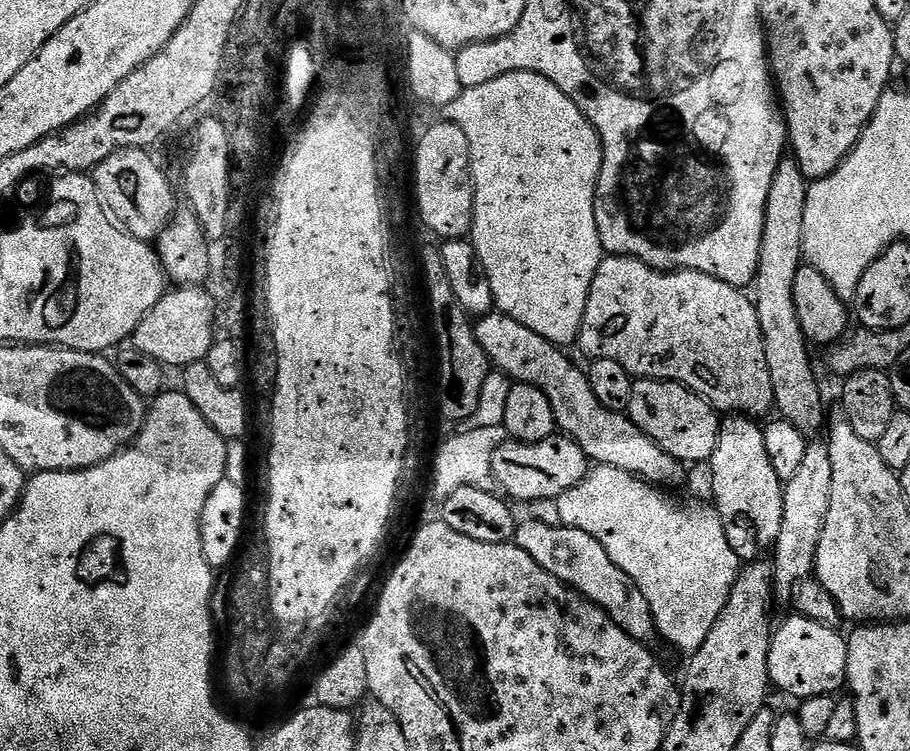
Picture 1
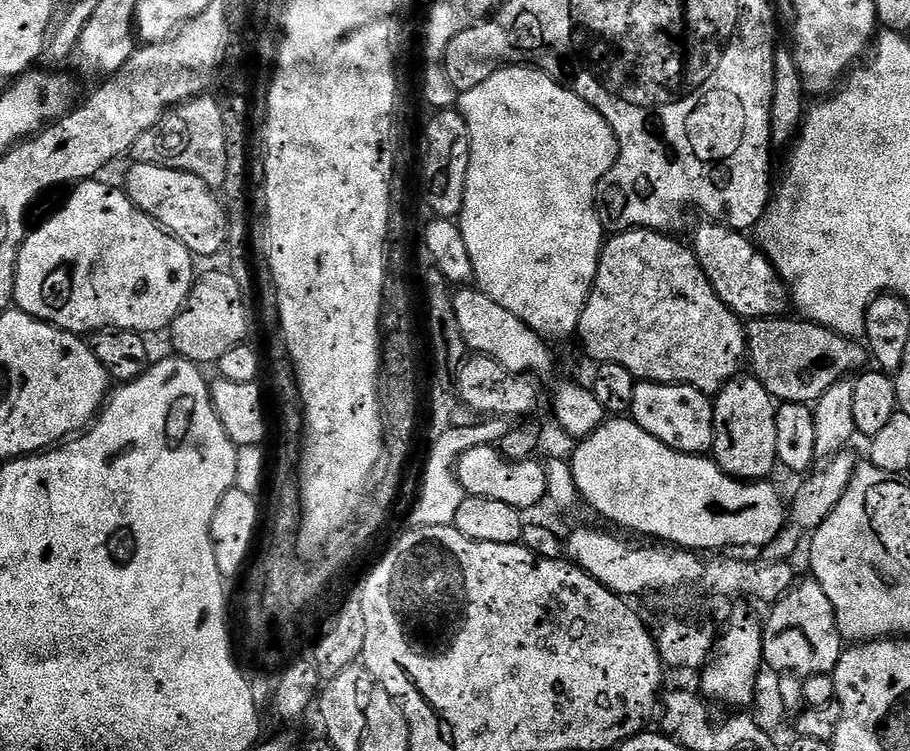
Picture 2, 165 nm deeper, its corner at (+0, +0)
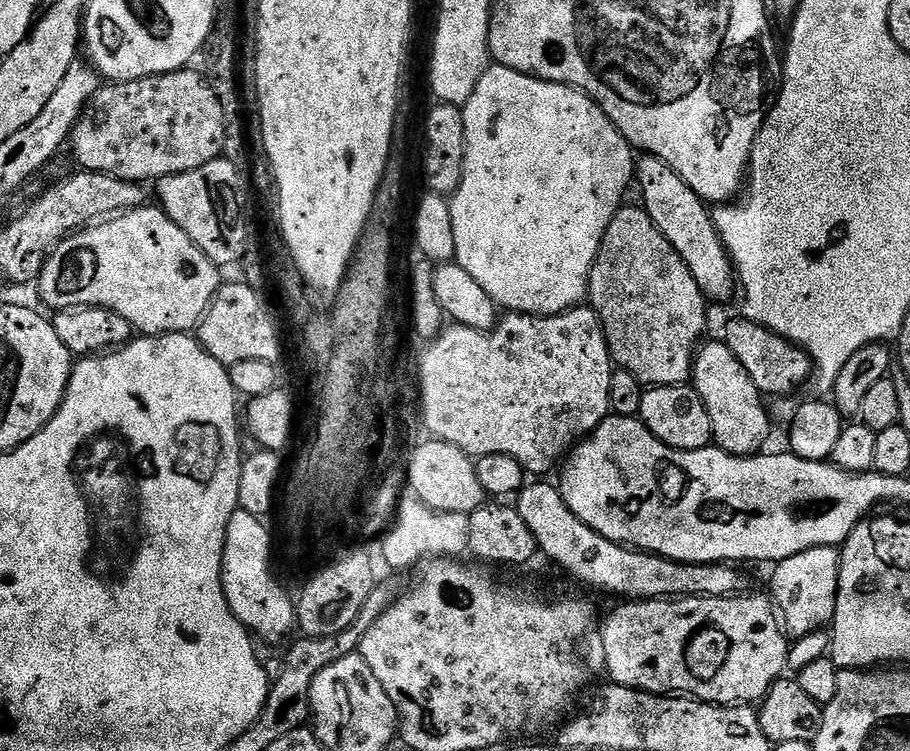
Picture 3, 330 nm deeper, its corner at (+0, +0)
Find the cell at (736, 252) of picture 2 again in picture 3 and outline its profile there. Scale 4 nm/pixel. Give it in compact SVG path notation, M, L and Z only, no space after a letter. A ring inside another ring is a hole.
M644 154L637 159L634 180L638 188L640 184L639 203L666 242L678 250L678 258L682 258L690 274L694 274L694 282L698 282L702 295L709 301L730 299L732 291L737 291L738 277L705 201L700 199L700 195L686 183L683 176L679 176L657 156Z

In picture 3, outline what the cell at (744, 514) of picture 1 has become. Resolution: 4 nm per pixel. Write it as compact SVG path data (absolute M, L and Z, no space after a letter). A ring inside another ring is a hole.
M716 338L709 344L701 343L692 362L691 387L702 398L706 414L710 414L710 426L715 447L732 456L754 456L768 440L772 424L764 409L765 397L754 386L754 378L746 374L742 362L734 358L730 346Z

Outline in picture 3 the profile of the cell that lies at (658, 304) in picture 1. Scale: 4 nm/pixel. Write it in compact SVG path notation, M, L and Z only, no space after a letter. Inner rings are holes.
M621 207L602 238L598 258L588 279L590 306L600 316L608 353L617 369L634 374L644 386L684 386L691 381L699 336L708 324L708 312L704 309L706 298L700 292L698 282L694 282L694 274L690 274L686 262L678 258L678 250L666 242L643 207L628 207Z

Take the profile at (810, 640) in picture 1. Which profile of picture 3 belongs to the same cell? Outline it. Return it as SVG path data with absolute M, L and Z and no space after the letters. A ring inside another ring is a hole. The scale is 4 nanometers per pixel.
M811 548L775 565L772 572L771 599L789 637L805 636L827 629L836 613L840 554L836 548Z

